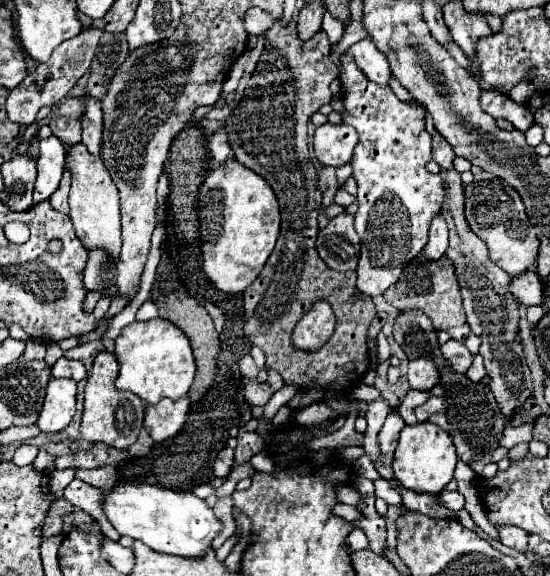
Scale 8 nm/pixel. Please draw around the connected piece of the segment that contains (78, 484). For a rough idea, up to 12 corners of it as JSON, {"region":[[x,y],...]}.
{"region":[[74,478],[64,490],[70,504],[100,524],[110,540],[120,534],[102,510],[104,492]]}

